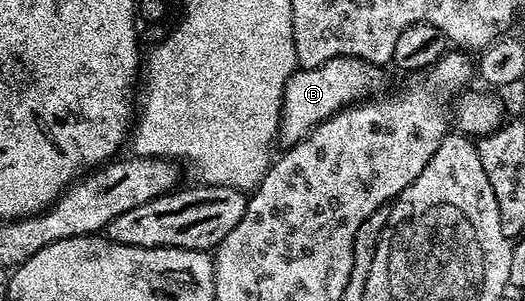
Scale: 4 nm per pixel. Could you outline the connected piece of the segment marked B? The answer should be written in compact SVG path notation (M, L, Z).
M336 57L314 69L298 68L287 79L281 100L280 144L285 147L298 145L316 125L322 125L339 110L380 94L377 92L385 85L385 72L382 66L358 57Z

